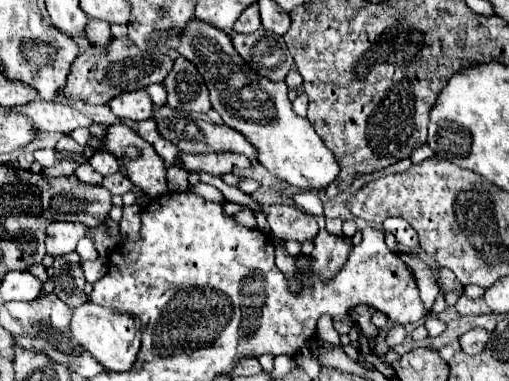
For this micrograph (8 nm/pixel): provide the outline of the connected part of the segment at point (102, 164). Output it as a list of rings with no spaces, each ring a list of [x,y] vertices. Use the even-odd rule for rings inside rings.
[[[96,152],[96,154],[92,154],[92,158],[90,158],[88,162],[90,162],[90,166],[92,166],[98,174],[102,174],[102,176],[108,176],[108,174],[118,172],[118,162],[116,162],[116,158],[114,158],[112,154],[108,154],[108,152]]]

